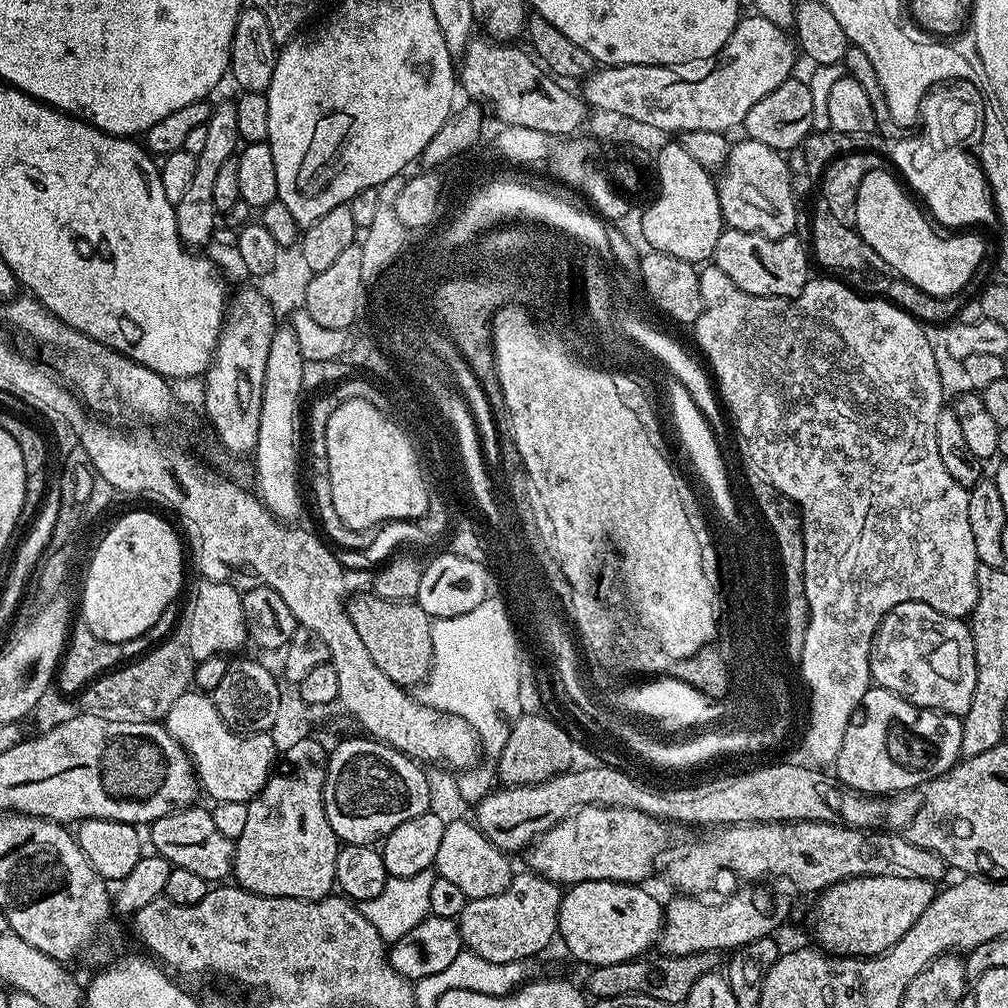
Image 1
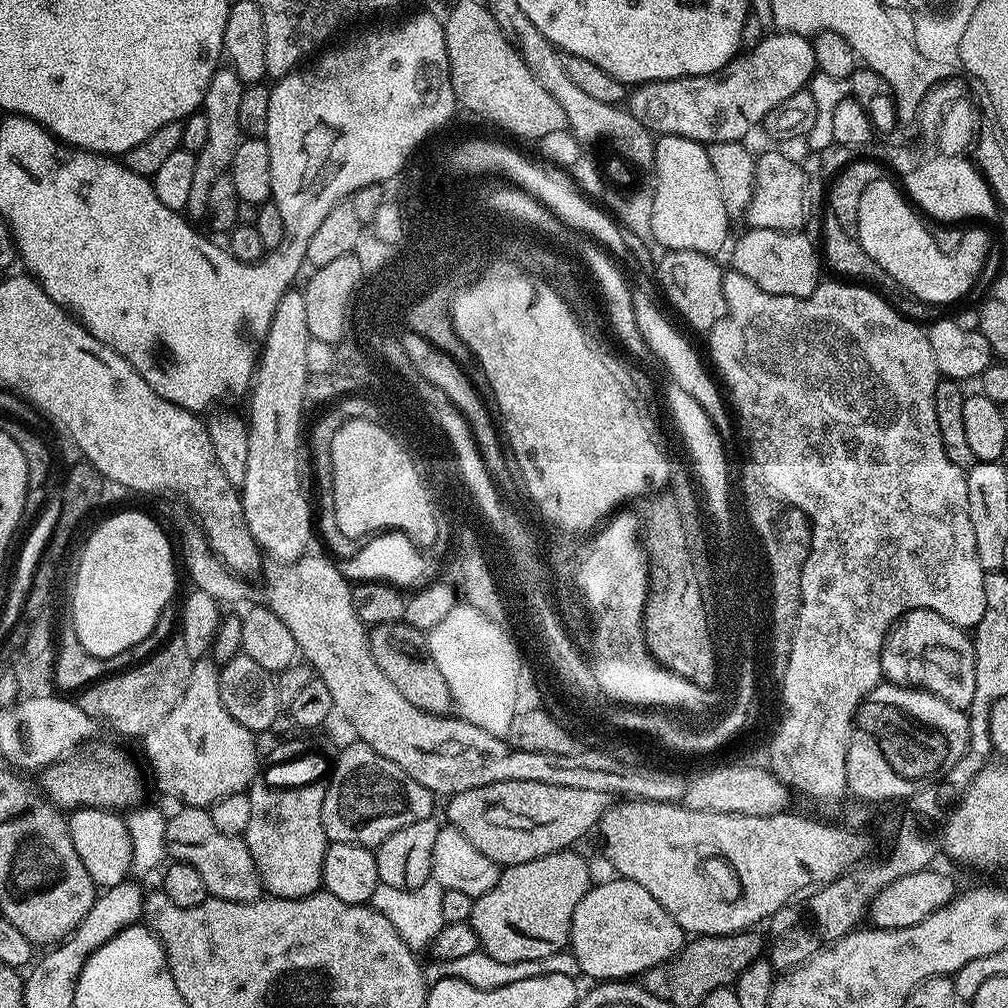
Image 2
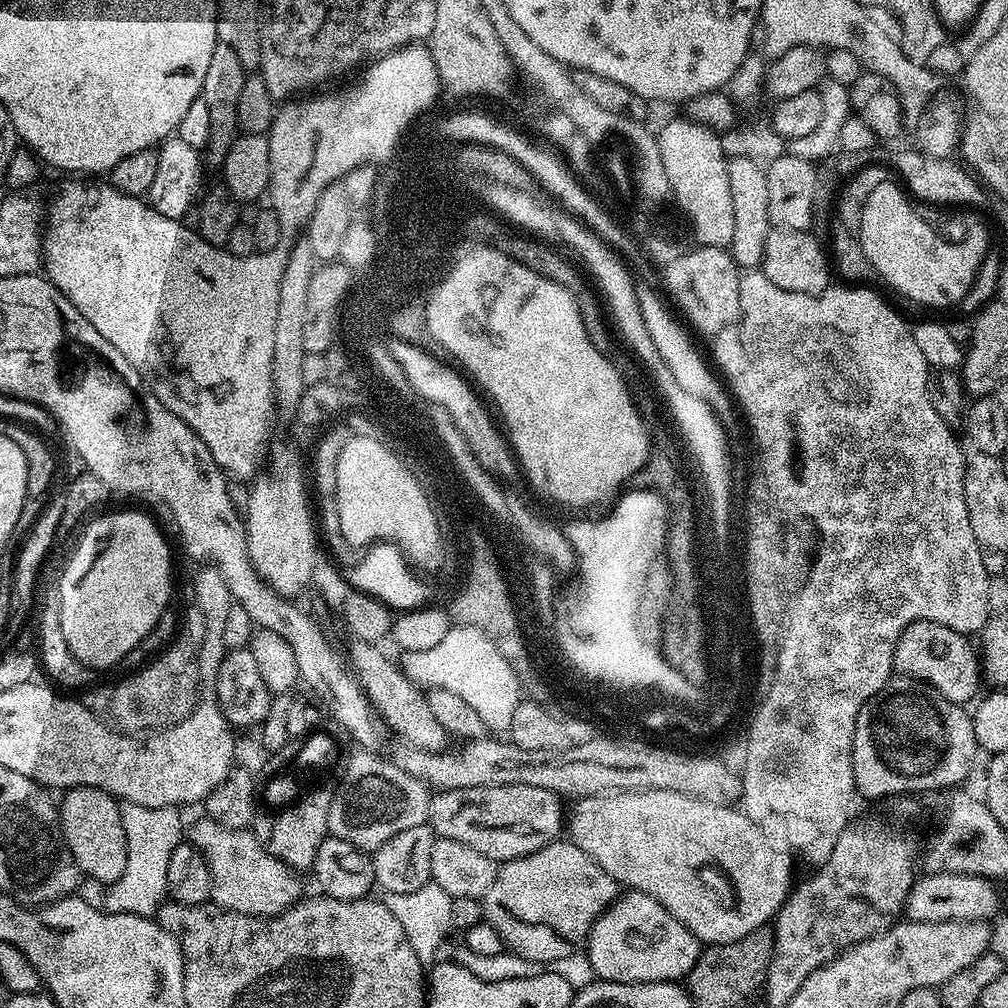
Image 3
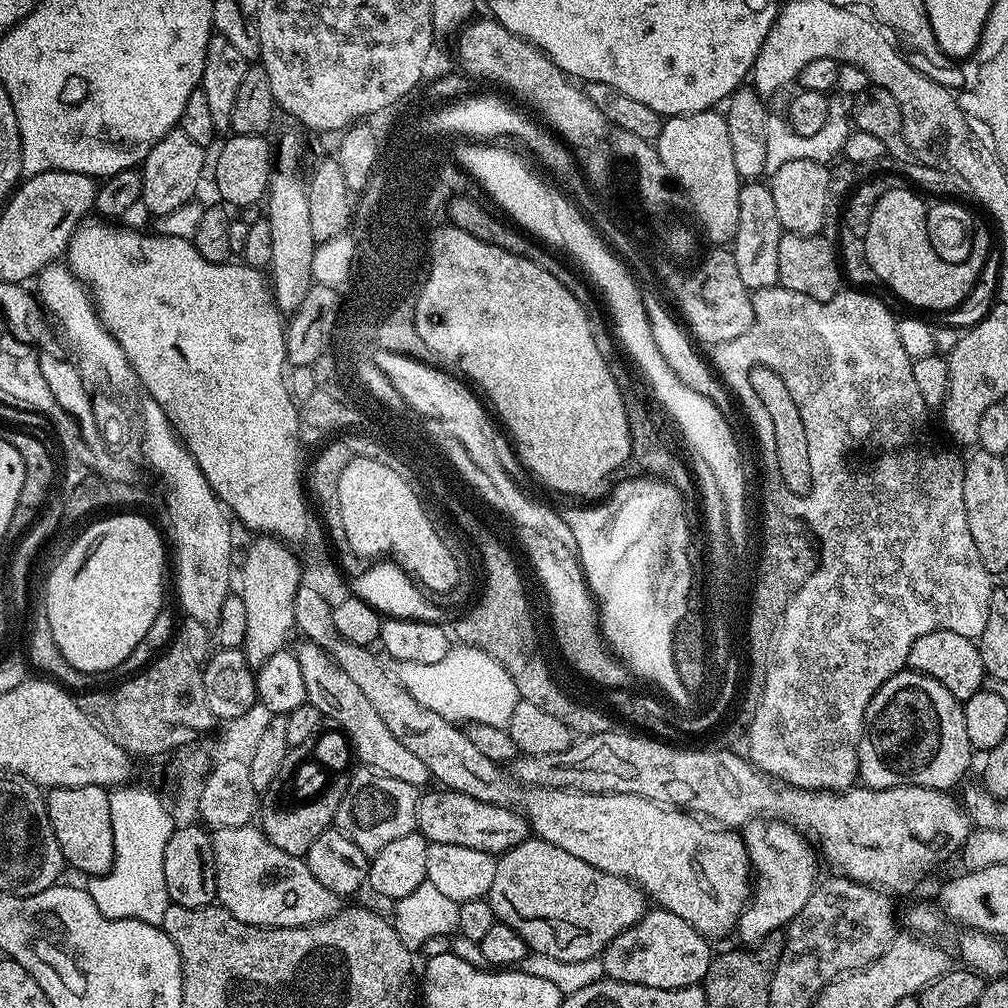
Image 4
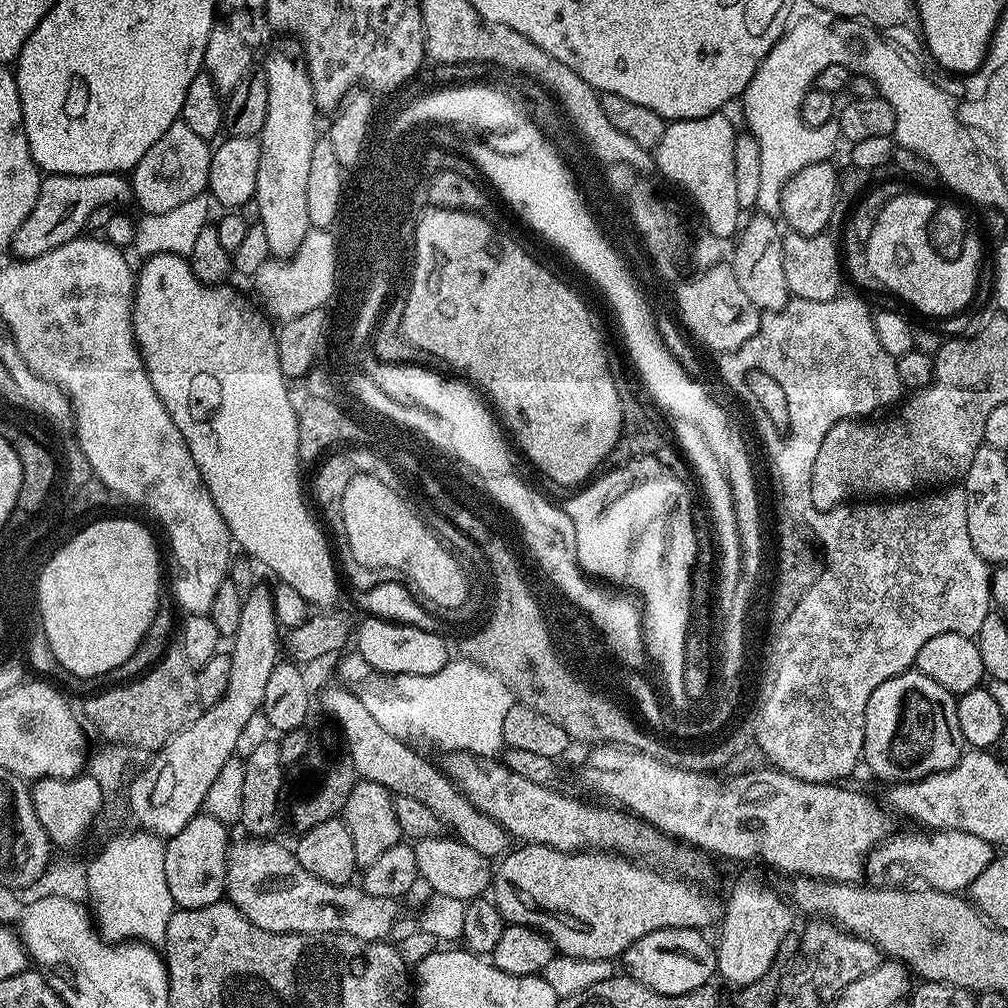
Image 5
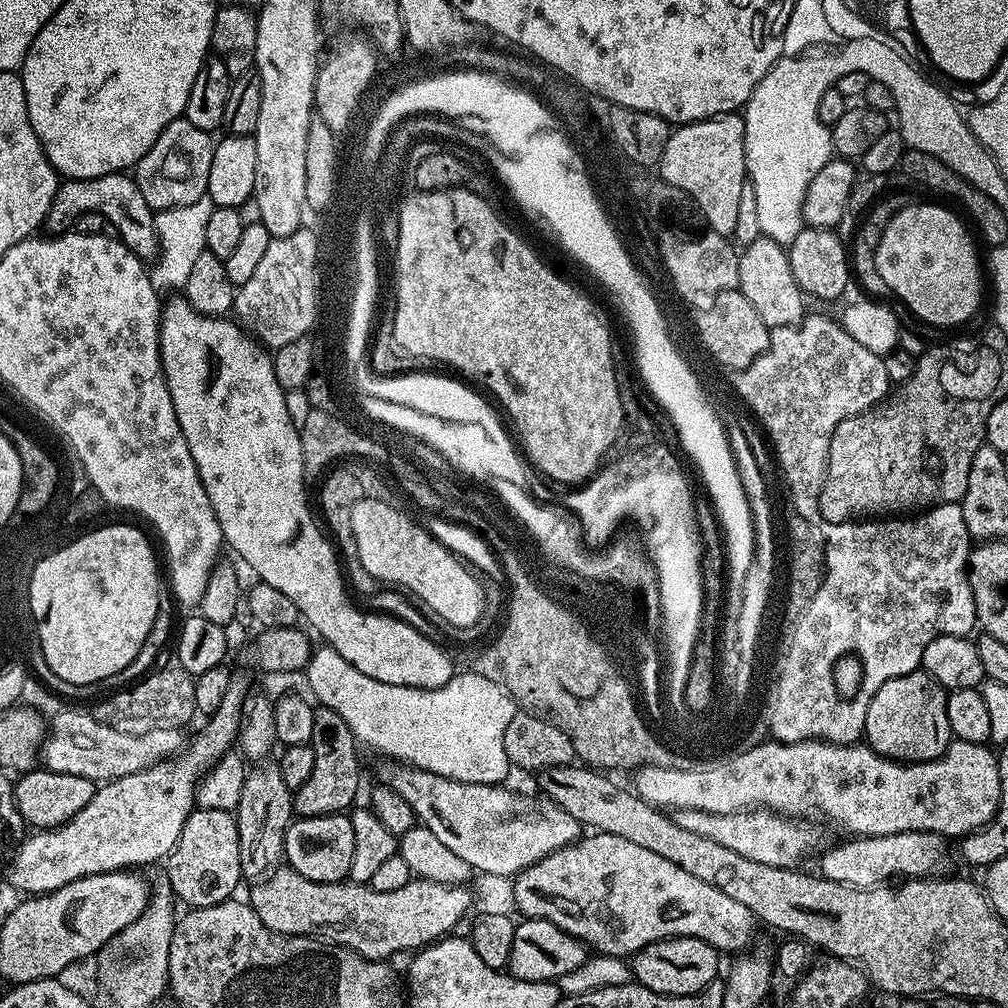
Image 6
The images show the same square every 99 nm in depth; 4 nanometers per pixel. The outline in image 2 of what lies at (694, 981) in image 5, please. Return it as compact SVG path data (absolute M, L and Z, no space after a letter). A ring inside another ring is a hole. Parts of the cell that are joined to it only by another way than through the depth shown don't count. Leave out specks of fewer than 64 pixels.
M611 878L605 884L593 883L578 902L572 919L570 951L581 973L592 982L628 982L643 976L646 970L664 964L680 953L686 943L686 933L638 882Z

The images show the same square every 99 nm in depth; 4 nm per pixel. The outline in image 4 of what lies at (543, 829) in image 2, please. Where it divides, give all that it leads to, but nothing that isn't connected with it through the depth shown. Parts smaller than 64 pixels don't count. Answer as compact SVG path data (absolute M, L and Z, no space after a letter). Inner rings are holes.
M436 790L417 799L417 831L431 844L467 846L471 849L499 854L508 851L529 837L530 829L524 816L515 809L482 803L461 792Z

